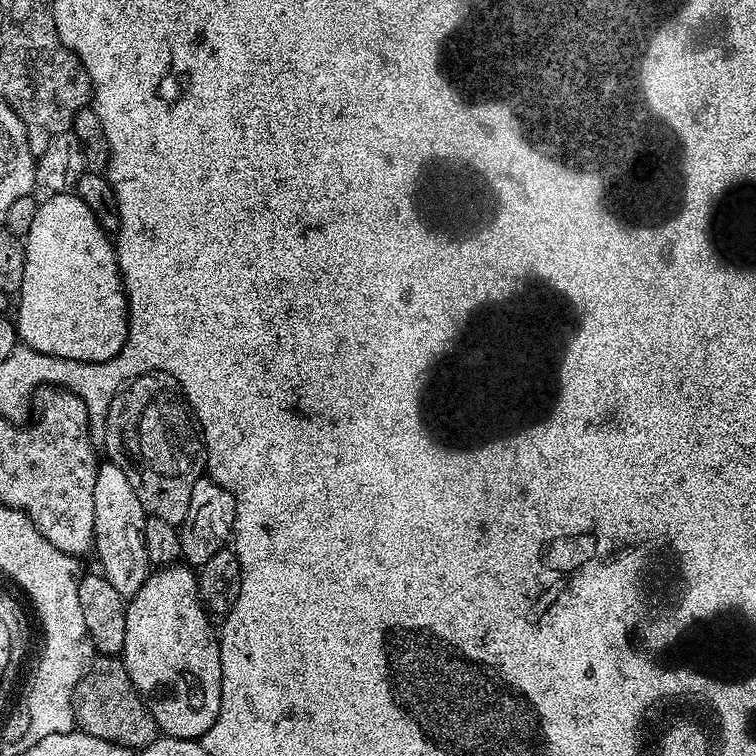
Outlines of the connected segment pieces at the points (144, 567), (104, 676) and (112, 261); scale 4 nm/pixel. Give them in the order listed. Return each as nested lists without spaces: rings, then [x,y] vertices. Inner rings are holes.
[[[104,462],[97,467],[94,478],[94,556],[100,559],[99,571],[122,594],[130,598],[142,590],[150,575],[150,565],[144,541],[146,513],[134,486],[117,464]]]
[[[97,655],[89,663],[78,686],[74,686],[72,709],[79,731],[94,734],[94,738],[106,738],[106,742],[121,744],[129,750],[143,750],[158,735],[152,709],[130,682],[130,674],[126,674],[126,666],[120,656]]]
[[[57,192],[36,205],[34,223],[27,236],[23,237],[26,270],[18,293],[20,301],[14,311],[14,323],[19,343],[33,353],[97,364],[114,358],[122,350],[128,337],[128,310],[122,306],[124,286],[120,282],[120,267],[113,241],[96,221],[91,206],[82,197],[72,195],[76,194]]]

